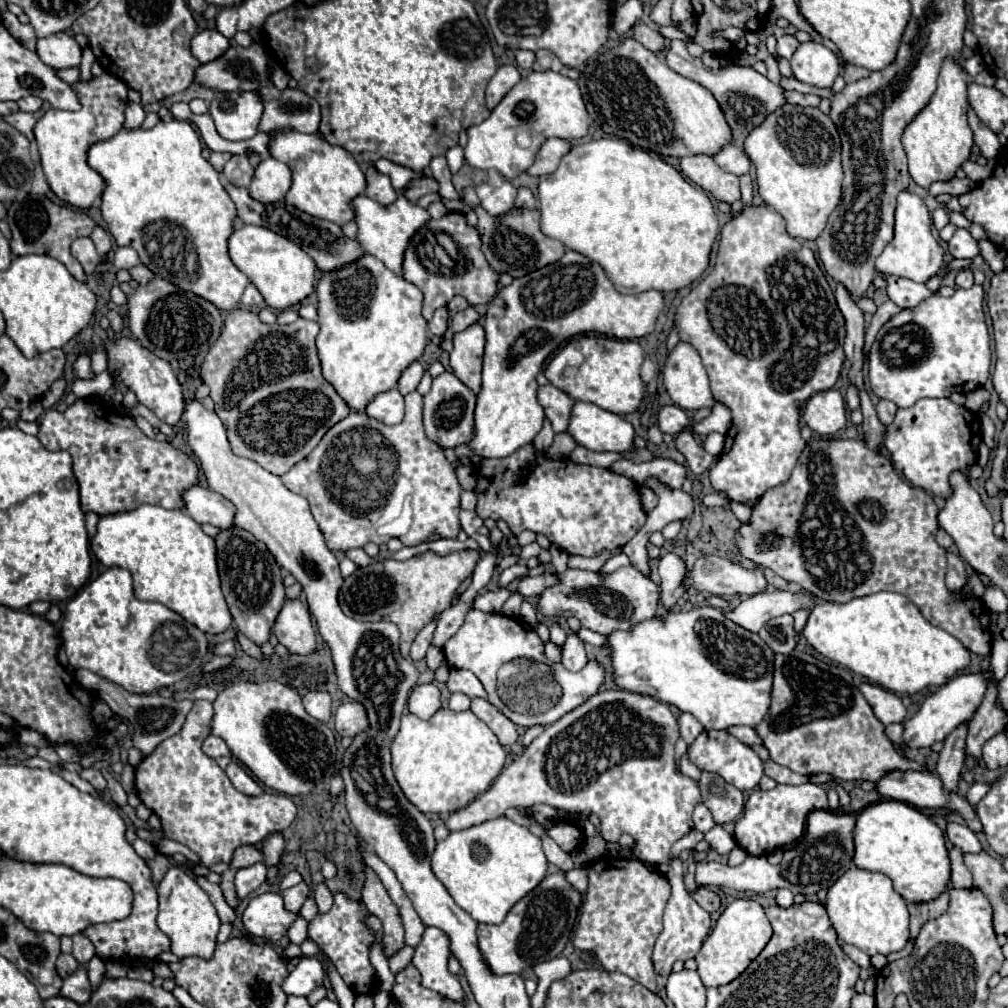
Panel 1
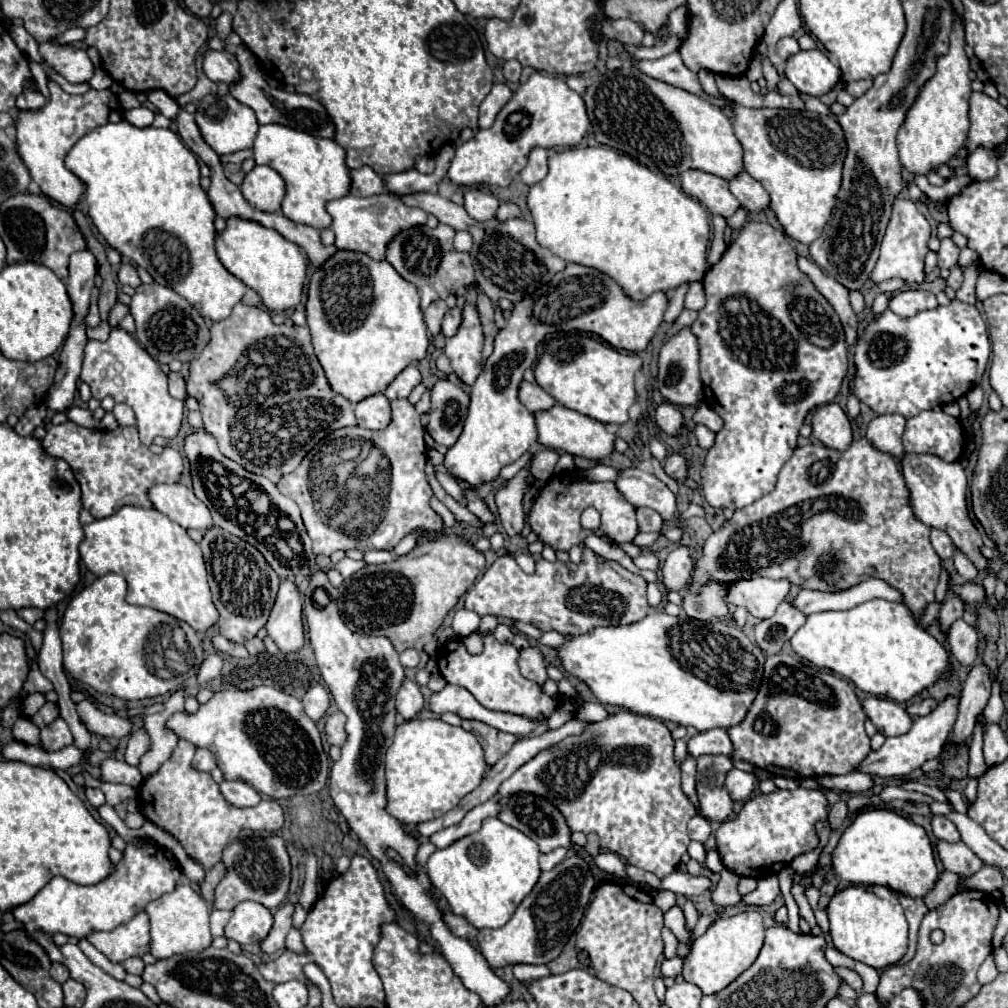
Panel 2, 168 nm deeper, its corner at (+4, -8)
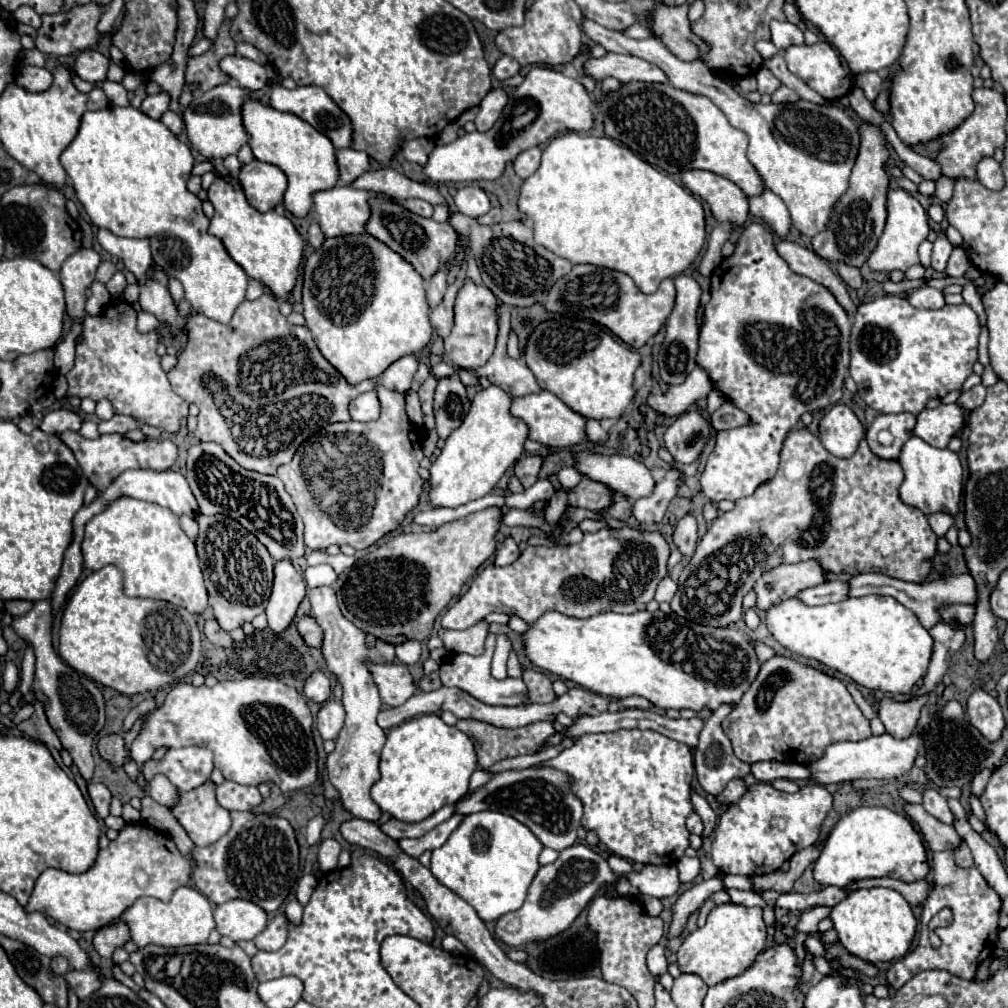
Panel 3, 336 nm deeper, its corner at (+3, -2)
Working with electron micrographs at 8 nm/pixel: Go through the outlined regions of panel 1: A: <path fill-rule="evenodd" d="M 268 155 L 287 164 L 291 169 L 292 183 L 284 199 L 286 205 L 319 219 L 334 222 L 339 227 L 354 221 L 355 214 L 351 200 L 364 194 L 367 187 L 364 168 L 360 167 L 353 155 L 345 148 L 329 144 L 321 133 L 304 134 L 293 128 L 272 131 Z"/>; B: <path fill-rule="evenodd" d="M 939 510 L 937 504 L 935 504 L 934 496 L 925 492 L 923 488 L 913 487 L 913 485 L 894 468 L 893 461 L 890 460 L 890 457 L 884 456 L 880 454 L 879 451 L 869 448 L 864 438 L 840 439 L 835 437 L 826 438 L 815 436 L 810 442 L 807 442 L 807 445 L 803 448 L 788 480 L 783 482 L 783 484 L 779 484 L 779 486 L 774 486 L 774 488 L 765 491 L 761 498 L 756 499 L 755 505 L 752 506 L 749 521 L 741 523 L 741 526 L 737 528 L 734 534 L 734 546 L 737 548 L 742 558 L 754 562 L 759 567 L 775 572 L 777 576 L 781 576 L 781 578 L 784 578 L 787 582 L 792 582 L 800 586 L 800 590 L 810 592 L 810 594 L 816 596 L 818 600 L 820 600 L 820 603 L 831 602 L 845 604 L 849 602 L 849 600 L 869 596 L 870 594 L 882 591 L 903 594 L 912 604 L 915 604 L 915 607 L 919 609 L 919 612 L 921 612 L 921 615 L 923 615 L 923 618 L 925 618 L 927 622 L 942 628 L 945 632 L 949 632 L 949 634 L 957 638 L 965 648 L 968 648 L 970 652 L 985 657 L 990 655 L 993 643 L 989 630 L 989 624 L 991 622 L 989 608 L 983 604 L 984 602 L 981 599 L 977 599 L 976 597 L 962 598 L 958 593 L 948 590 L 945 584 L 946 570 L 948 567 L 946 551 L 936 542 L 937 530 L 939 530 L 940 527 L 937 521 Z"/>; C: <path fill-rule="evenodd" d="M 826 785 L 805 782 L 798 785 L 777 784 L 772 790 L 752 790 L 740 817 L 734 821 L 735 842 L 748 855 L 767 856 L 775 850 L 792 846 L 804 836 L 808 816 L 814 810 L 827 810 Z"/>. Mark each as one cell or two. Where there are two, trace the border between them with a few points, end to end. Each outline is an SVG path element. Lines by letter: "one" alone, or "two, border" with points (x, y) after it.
A: one
B: one
C: one

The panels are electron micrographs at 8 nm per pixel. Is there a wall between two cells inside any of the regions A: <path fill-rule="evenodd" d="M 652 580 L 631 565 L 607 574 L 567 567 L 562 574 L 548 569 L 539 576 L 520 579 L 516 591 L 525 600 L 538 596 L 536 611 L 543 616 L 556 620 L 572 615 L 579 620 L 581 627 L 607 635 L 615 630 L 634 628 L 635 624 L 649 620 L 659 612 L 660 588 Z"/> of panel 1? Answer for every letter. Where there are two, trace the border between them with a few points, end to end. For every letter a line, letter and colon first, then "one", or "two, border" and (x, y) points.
A: two, border (553, 572), (557, 582), (545, 587), (538, 595)

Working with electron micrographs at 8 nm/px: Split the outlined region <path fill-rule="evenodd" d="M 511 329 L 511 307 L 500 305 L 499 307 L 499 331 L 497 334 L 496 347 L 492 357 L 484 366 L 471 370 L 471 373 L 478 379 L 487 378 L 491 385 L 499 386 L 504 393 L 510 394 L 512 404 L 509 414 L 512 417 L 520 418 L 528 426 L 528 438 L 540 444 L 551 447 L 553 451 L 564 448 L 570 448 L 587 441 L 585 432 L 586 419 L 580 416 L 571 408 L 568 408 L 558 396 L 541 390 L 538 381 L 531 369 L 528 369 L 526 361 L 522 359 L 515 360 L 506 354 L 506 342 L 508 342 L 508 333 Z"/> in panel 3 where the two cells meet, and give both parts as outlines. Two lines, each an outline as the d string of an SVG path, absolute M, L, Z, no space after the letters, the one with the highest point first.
M500 305L499 307L499 331L496 347L492 357L484 366L471 370L478 379L487 378L491 385L499 386L504 393L516 398L540 392L540 386L531 369L528 369L526 361L515 360L506 354L506 342L511 329L511 307Z
M540 389L540 392L525 394L525 396L516 398L512 397L509 414L525 422L525 426L528 426L528 438L530 440L536 440L542 445L551 447L553 451L564 448L569 449L587 441L585 432L586 419L568 408L558 396L548 392L548 390Z

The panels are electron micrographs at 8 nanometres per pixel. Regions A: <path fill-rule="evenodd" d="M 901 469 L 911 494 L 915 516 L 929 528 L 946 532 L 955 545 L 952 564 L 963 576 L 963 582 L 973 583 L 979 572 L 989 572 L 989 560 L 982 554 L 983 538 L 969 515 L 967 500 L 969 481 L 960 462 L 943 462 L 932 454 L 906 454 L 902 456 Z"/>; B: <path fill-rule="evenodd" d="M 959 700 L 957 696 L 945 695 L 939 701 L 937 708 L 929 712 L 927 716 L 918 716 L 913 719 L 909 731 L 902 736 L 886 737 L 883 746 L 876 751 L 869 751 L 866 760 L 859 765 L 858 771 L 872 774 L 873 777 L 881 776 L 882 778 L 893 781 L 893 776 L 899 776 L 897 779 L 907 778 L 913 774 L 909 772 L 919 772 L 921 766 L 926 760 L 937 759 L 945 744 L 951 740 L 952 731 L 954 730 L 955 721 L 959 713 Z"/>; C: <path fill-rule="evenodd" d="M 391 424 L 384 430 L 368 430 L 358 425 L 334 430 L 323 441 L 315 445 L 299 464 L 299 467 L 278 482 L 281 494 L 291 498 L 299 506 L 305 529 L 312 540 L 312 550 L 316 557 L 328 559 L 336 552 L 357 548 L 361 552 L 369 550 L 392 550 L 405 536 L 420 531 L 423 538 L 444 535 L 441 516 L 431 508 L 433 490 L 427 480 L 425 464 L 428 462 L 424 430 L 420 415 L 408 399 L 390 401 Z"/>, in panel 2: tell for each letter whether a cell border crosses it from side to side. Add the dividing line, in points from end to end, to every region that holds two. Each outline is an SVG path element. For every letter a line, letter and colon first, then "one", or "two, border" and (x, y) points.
A: two, border (956, 550), (958, 549), (977, 571)
B: one
C: one

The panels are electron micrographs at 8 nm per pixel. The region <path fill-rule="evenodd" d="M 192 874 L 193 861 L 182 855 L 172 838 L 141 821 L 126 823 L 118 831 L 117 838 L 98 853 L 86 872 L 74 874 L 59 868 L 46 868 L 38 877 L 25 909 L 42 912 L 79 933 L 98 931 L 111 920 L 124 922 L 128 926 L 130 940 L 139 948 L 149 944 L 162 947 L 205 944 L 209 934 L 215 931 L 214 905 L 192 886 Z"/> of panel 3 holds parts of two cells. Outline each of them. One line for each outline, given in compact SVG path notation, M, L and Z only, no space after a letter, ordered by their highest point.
M141 821L126 823L118 831L117 838L110 841L108 846L98 853L94 864L86 872L74 874L59 868L46 868L38 877L25 909L42 912L57 922L61 922L66 928L77 930L79 933L87 932L87 930L98 931L111 920L119 921L122 912L132 906L141 896L151 896L162 902L170 901L177 888L192 884L192 874L193 861L182 855L172 838Z
M192 884L177 888L168 902L151 896L141 896L126 908L119 921L128 926L130 940L139 948L149 944L162 947L194 946L207 943L209 934L215 931L214 905Z

